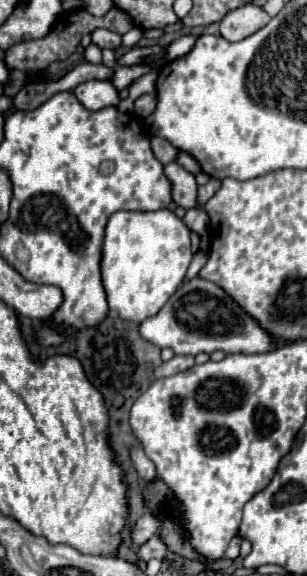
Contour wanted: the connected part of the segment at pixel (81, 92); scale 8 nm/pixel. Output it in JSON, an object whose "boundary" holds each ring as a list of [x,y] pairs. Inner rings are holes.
{"boundary":[[[89,80],[81,83],[73,90],[77,100],[87,108],[87,110],[101,110],[107,106],[117,106],[119,104],[119,94],[113,88],[111,80],[99,81]]]}

